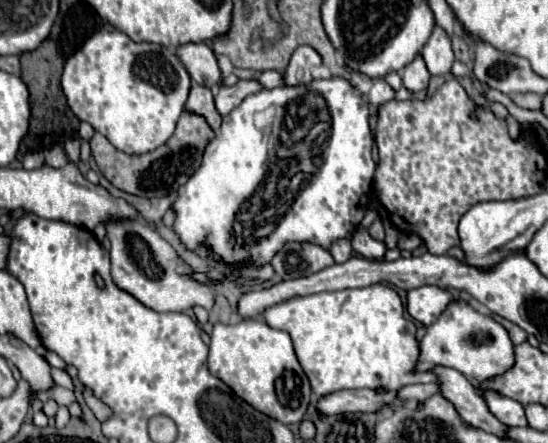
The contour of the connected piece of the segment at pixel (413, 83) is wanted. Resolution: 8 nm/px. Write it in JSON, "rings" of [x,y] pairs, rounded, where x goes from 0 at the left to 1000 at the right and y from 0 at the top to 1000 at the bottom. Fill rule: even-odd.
{"rings":[[[763,126],[755,140],[748,140],[734,158],[734,185],[737,185],[737,199],[745,199],[752,212],[777,203],[781,185],[785,185],[785,167],[777,163],[777,144],[774,144],[770,126]]]}

